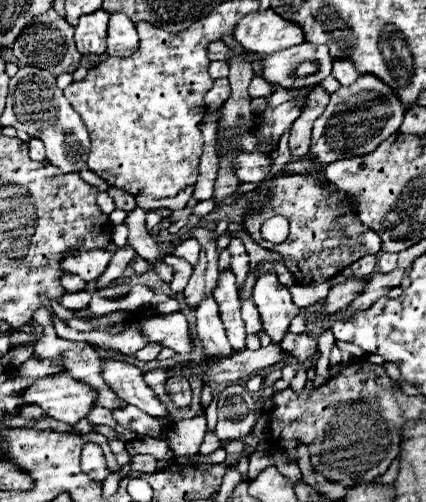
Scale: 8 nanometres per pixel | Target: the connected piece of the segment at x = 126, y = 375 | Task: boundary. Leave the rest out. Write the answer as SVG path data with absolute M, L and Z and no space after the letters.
M103 360L103 380L123 402L133 404L151 416L167 416L165 406L143 382L143 374L135 364L129 364L127 360Z

